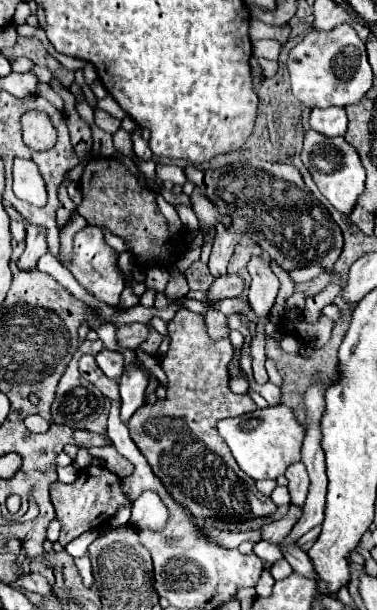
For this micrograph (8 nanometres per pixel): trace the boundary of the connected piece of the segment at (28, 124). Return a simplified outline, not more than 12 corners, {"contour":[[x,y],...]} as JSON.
{"contour":[[46,113],[22,115],[24,143],[34,151],[56,143],[56,129]]}

